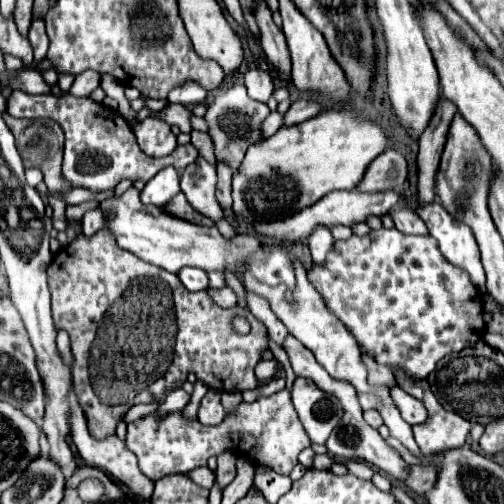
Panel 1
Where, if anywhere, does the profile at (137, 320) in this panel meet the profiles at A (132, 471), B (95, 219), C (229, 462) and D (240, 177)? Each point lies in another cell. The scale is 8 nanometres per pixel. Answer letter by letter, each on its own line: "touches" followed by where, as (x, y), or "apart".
A: touches (86, 419)
B: touches (92, 233)
C: apart
D: apart

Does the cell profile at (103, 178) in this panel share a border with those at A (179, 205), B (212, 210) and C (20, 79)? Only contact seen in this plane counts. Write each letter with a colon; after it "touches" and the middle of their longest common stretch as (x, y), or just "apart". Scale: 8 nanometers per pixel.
A: apart
B: touches (189, 164)
C: touches (31, 93)

